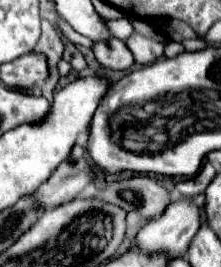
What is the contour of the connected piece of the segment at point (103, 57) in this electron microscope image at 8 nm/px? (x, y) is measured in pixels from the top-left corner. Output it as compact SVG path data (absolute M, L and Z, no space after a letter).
M111 38L109 44L93 44L93 52L99 64L109 70L129 70L135 64L131 50L117 38Z

